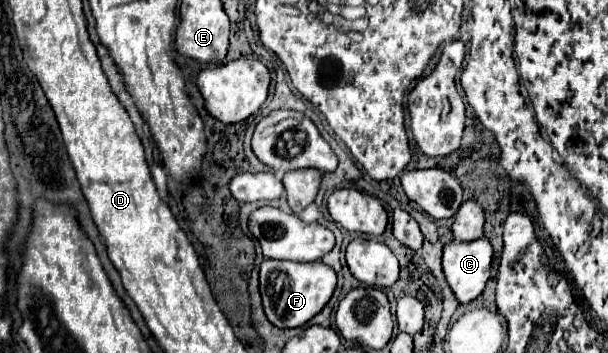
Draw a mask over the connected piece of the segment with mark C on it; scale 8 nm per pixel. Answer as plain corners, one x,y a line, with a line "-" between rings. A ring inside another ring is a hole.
485,237
469,243
451,241
443,247
443,271
459,303
479,297
491,277
493,249

